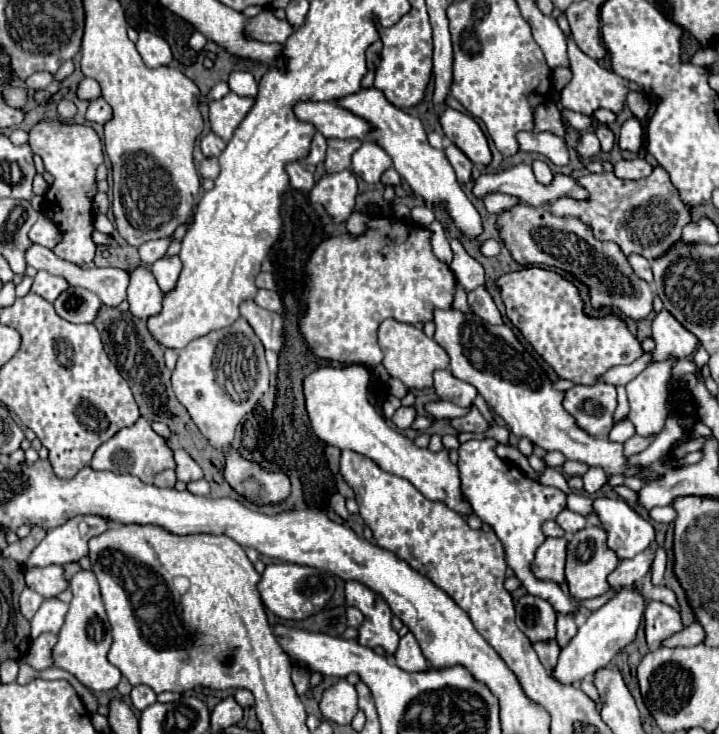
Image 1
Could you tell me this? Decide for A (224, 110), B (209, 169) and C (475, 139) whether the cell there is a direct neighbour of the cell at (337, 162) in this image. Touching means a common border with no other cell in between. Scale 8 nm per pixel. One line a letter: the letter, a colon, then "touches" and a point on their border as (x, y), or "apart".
A: apart
B: apart
C: apart

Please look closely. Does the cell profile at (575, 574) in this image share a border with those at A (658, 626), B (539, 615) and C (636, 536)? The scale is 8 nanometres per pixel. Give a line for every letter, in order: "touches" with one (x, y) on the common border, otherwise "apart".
A: apart
B: apart
C: touches (608, 544)

